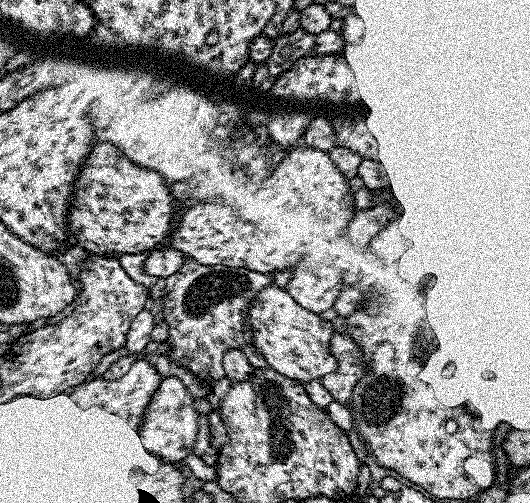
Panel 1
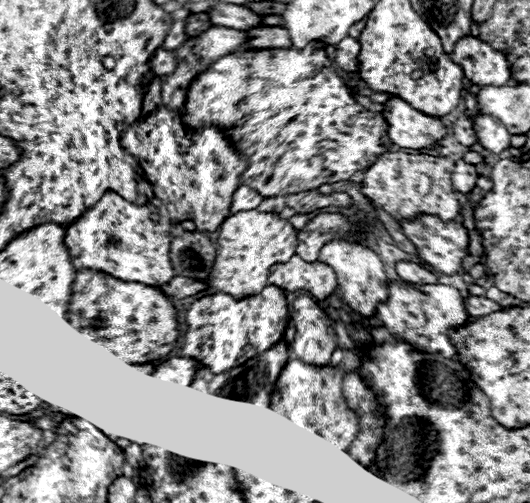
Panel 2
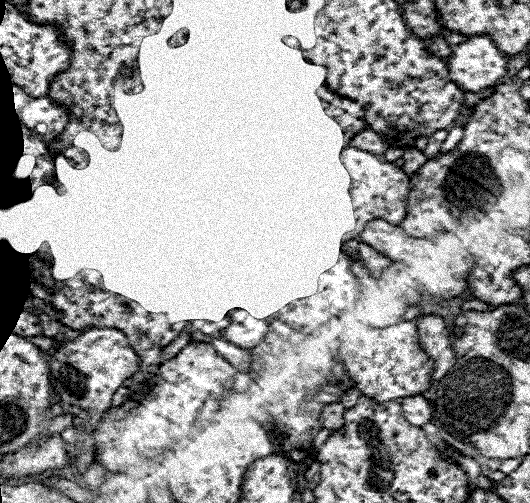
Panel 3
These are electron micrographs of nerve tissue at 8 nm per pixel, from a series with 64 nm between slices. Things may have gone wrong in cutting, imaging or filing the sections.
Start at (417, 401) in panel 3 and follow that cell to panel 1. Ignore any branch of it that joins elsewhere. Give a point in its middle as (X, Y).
(318, 395)

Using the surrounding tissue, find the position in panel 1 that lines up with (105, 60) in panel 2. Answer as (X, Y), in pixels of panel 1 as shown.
(209, 35)

